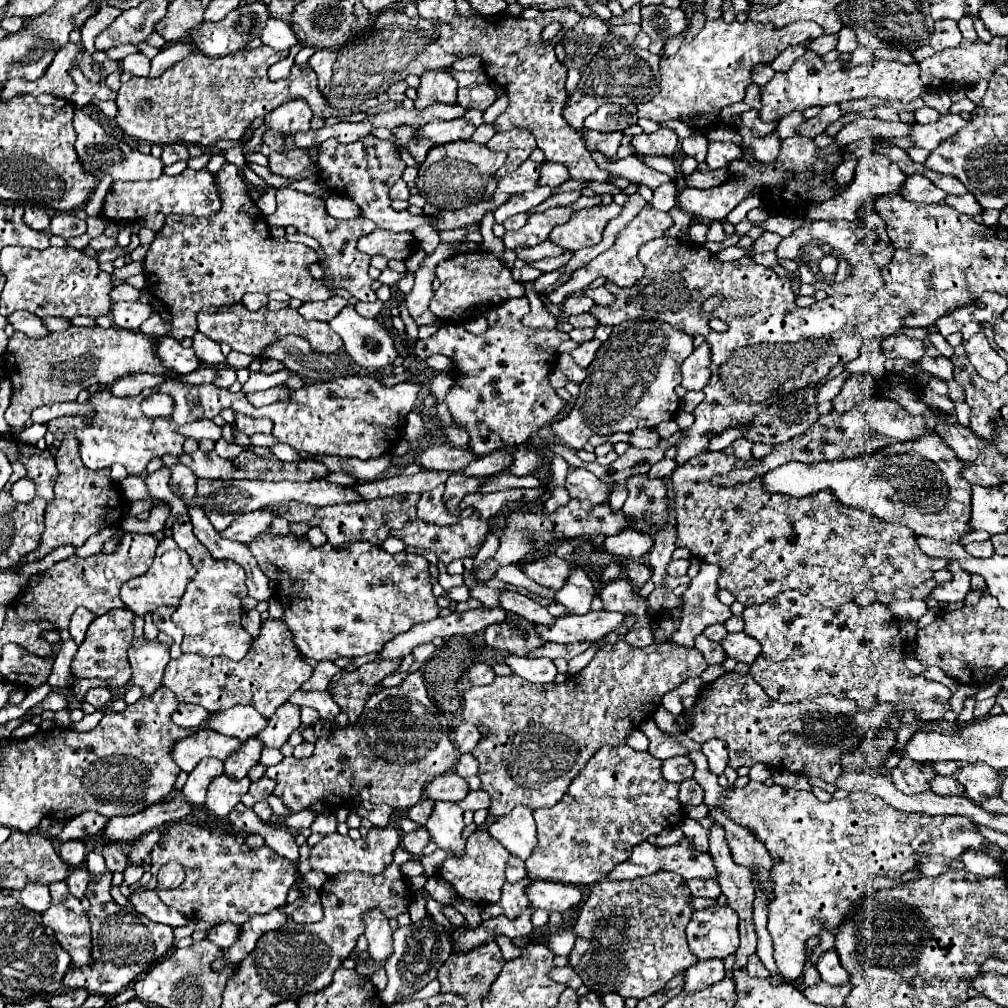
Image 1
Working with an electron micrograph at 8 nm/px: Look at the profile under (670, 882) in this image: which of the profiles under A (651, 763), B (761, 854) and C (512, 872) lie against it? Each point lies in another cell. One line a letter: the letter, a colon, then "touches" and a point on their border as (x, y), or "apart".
A: touches (598, 881)
B: apart
C: apart

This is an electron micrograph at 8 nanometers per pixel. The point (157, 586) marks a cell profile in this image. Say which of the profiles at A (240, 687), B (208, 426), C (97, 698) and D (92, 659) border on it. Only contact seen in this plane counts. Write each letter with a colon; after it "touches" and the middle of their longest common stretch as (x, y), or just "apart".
A: apart
B: apart
C: apart
D: touches (130, 610)

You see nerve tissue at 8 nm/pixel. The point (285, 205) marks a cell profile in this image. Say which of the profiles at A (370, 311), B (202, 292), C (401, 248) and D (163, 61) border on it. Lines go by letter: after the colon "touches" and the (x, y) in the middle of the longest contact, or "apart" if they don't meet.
A: touches (368, 302)
B: touches (327, 286)
C: touches (357, 242)
D: apart

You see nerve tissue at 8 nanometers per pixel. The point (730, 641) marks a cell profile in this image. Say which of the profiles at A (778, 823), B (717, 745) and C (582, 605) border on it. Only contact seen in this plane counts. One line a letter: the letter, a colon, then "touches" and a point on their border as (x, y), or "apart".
A: apart
B: apart
C: apart

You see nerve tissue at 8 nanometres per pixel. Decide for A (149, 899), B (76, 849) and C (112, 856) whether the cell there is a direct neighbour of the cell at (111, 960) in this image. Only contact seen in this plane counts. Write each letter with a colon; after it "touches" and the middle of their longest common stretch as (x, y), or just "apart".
A: touches (152, 919)
B: touches (86, 855)
C: touches (104, 860)

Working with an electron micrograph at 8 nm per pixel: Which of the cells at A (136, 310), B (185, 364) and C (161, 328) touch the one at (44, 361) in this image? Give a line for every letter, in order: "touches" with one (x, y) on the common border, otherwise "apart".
A: touches (125, 328)
B: touches (159, 359)
C: touches (146, 334)

